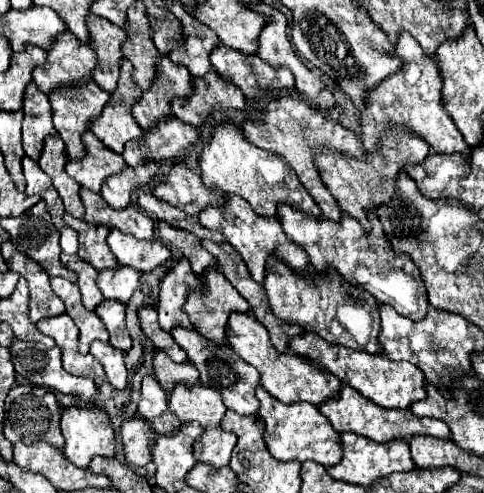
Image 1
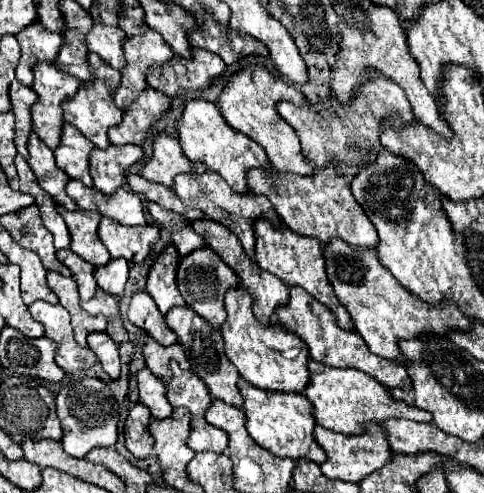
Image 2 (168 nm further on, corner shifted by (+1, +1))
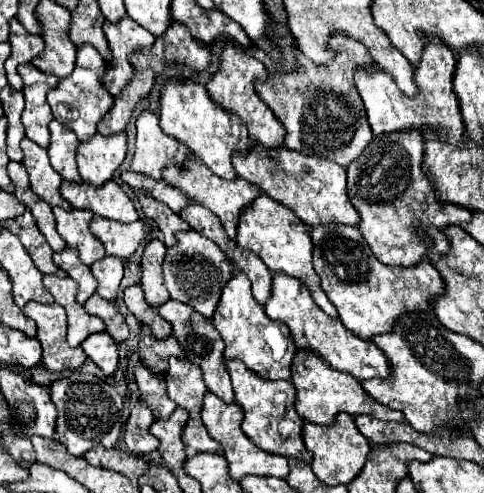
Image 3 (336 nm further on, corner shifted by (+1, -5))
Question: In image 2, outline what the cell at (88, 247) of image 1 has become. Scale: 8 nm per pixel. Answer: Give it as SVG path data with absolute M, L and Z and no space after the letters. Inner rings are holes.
M58 204L58 212L62 214L72 238L70 250L94 266L104 266L110 260L110 256L98 238L98 224L102 216L92 210L68 212L60 204Z

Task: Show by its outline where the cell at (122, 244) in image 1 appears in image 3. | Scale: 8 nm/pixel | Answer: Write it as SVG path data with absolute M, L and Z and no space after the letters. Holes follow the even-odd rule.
M102 216L92 218L90 230L104 244L106 256L116 256L120 260L128 260L138 250L142 240L150 234L150 226L144 220L120 224Z

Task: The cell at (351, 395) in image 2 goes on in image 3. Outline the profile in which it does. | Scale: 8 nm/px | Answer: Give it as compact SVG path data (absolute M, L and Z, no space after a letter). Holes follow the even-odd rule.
M306 350L296 352L296 358L292 362L292 382L296 386L296 412L300 414L302 420L308 420L312 424L330 426L340 412L346 412L350 416L368 414L388 422L404 422L404 414L376 402L368 392L364 392L362 384L356 378L352 378L350 374L332 370L328 362L324 362L322 358L316 358L316 354L312 352L310 354Z

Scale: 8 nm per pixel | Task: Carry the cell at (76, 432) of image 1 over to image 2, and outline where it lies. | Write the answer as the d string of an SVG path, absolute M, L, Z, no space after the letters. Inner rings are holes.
M84 378L70 382L56 396L56 414L62 424L62 446L66 454L74 458L84 458L92 448L114 446L116 428L118 428L118 402L112 396L112 390L100 378Z

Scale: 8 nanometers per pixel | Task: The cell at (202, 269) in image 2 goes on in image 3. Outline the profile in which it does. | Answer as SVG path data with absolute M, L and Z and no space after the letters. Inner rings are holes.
M196 230L180 232L176 234L176 240L176 246L168 248L168 256L164 260L164 284L170 292L170 298L192 306L204 318L212 318L220 302L222 288L234 274L234 266L212 240L204 238Z

